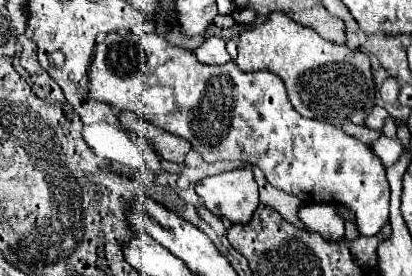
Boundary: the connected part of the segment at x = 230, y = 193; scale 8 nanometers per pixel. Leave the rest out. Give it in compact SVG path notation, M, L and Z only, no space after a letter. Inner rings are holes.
M250 169L204 177L196 185L196 193L212 213L226 217L232 223L248 223L260 203L258 185Z

